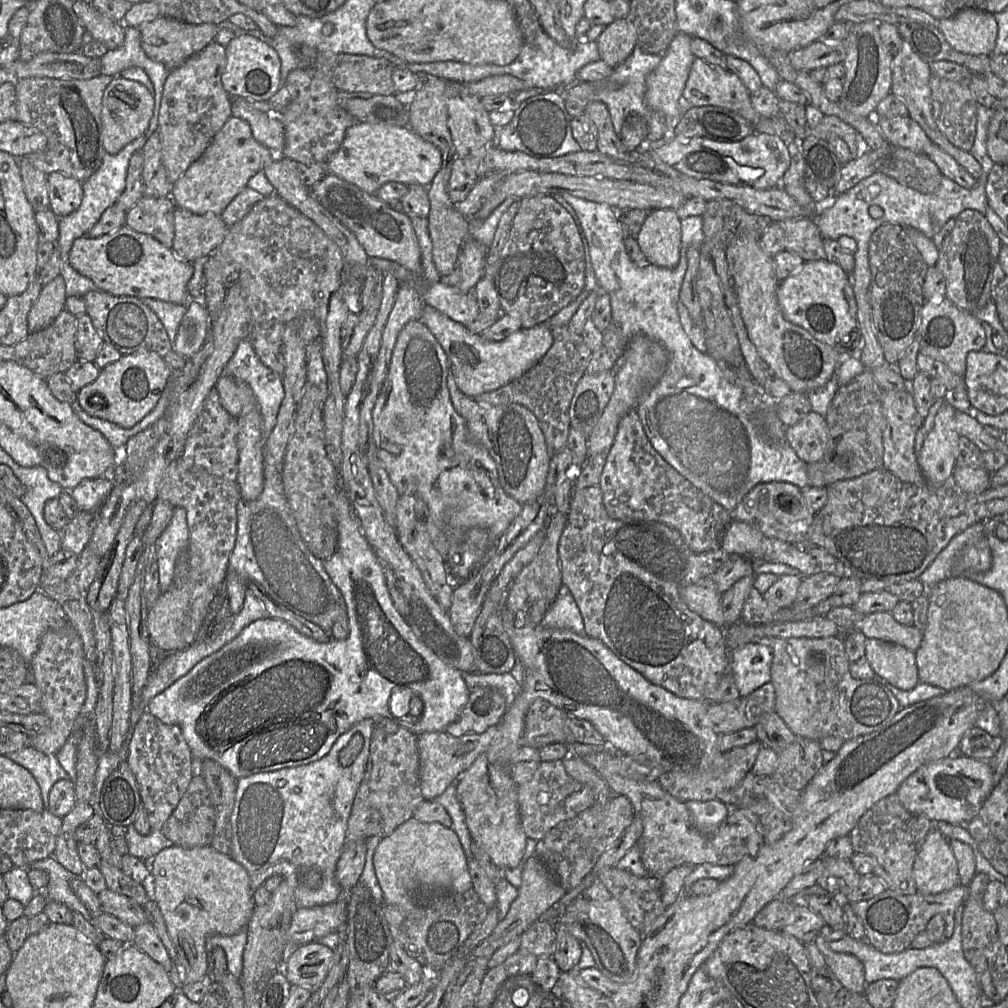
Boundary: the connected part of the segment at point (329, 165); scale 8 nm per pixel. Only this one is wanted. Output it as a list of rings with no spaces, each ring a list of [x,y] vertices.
[[[355,122],[351,125],[339,149],[325,164],[325,171],[374,195],[387,182],[426,186],[441,166],[441,152],[408,126]]]

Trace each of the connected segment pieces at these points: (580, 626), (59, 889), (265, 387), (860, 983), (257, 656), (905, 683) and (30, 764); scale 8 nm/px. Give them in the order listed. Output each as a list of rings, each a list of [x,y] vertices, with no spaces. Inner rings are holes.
[[[562,585],[555,600],[550,604],[550,608],[545,613],[542,621],[538,624],[544,627],[564,628],[577,634],[584,634],[584,622],[579,607],[569,589]]]
[[[53,856],[35,862],[31,868],[44,870],[48,874],[49,880],[45,891],[43,891],[47,901],[63,903],[72,911],[79,912],[92,923],[88,910],[70,886],[70,882],[75,875],[65,869]]]
[[[247,339],[241,340],[237,344],[234,354],[223,369],[222,375],[233,376],[235,379],[245,382],[253,391],[261,415],[261,432],[264,445],[264,441],[276,423],[279,407],[284,397],[281,375],[262,364],[251,343]]]
[[[821,933],[815,937],[814,942],[825,957],[827,966],[844,988],[857,993],[865,992],[864,966],[856,956],[832,951]]]
[[[341,488],[335,494],[335,518],[337,520],[336,548],[331,557],[323,561],[323,565],[330,579],[341,592],[345,602],[345,613],[349,622],[349,634],[345,639],[330,638],[326,642],[318,642],[302,634],[283,620],[270,617],[257,619],[247,625],[234,639],[219,650],[199,661],[191,670],[153,697],[145,706],[147,711],[163,723],[178,725],[181,728],[195,760],[214,760],[227,769],[237,780],[257,773],[272,772],[317,761],[330,751],[341,734],[357,722],[367,718],[388,718],[416,735],[425,732],[443,732],[449,724],[458,718],[468,701],[470,691],[462,676],[462,673],[466,672],[460,672],[445,664],[426,645],[419,641],[396,609],[387,589],[383,563],[365,538],[349,498],[344,489]]]
[[[870,638],[866,657],[875,674],[901,690],[911,690],[920,681],[915,652],[897,644]]]
[[[29,745],[8,756],[33,775],[40,787],[44,808],[48,809],[52,786],[61,779],[69,778],[56,754],[45,754]]]

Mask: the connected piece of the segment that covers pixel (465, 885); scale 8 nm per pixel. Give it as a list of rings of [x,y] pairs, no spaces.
[[[413,817],[381,839],[374,854],[374,868],[385,902],[398,906],[415,920],[425,916],[426,908],[438,894],[464,893],[472,888],[468,861],[455,831]]]

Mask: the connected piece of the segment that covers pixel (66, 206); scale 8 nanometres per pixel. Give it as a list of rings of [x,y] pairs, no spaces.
[[[60,172],[47,176],[49,206],[56,217],[64,217],[77,210],[82,202],[82,182]]]

